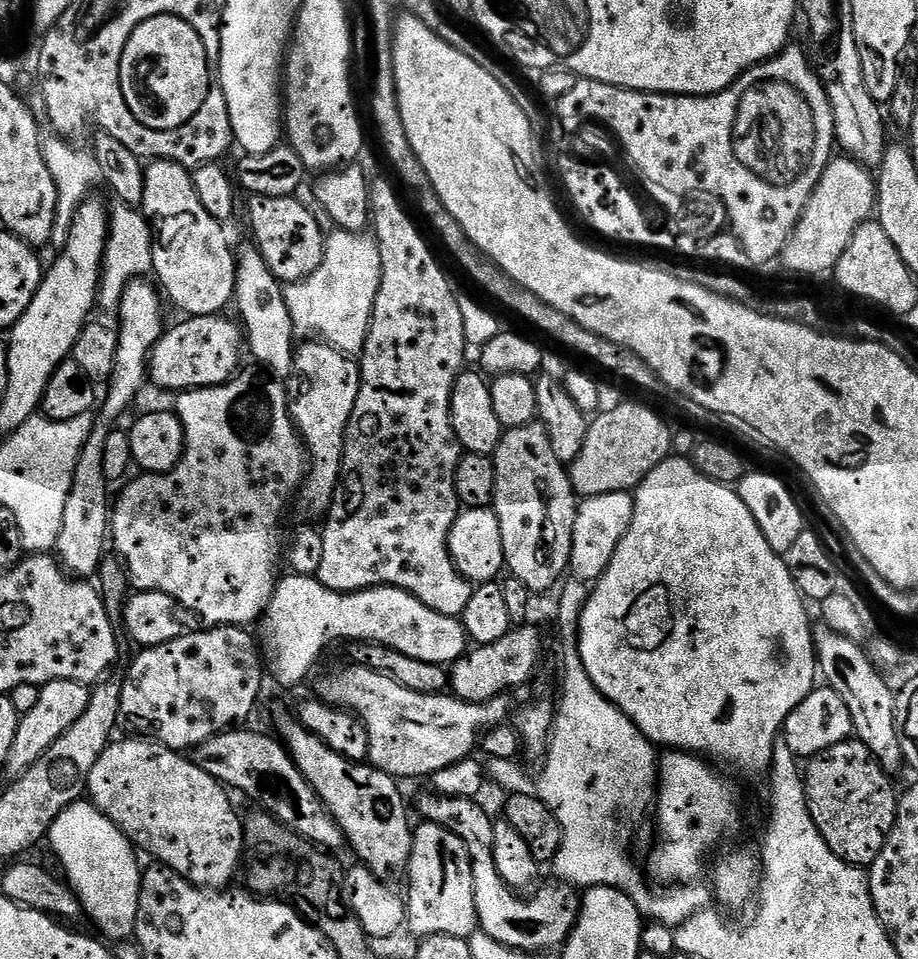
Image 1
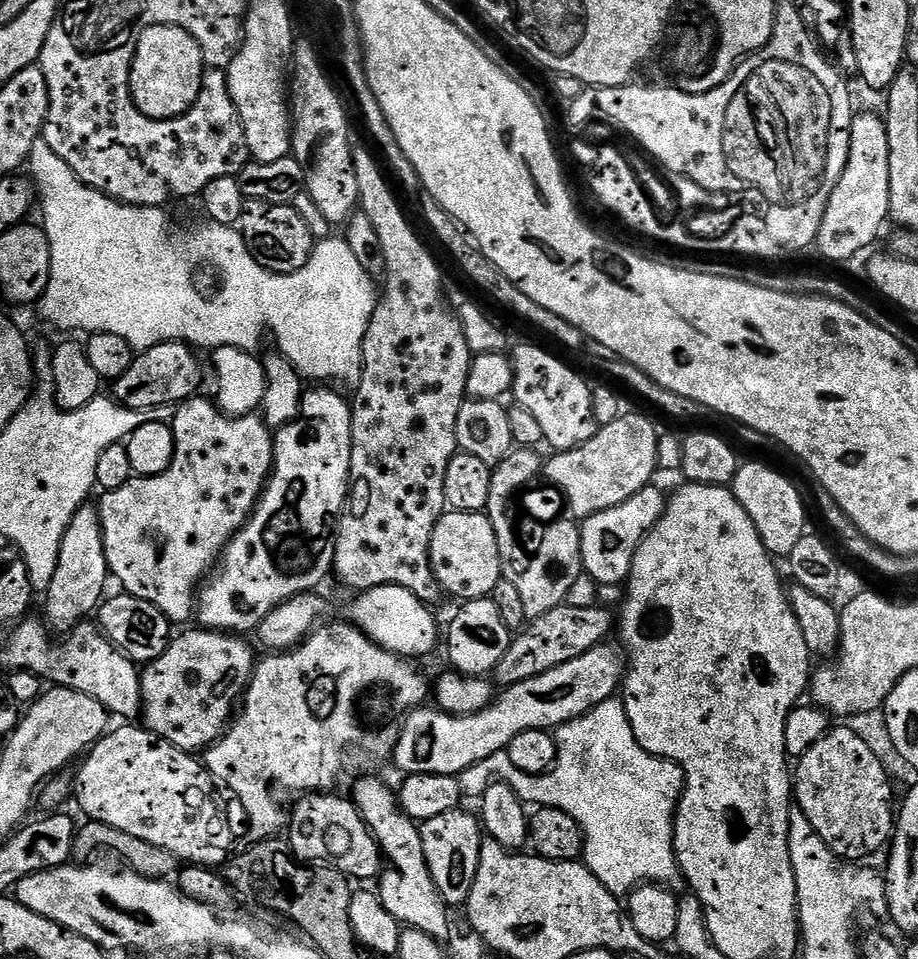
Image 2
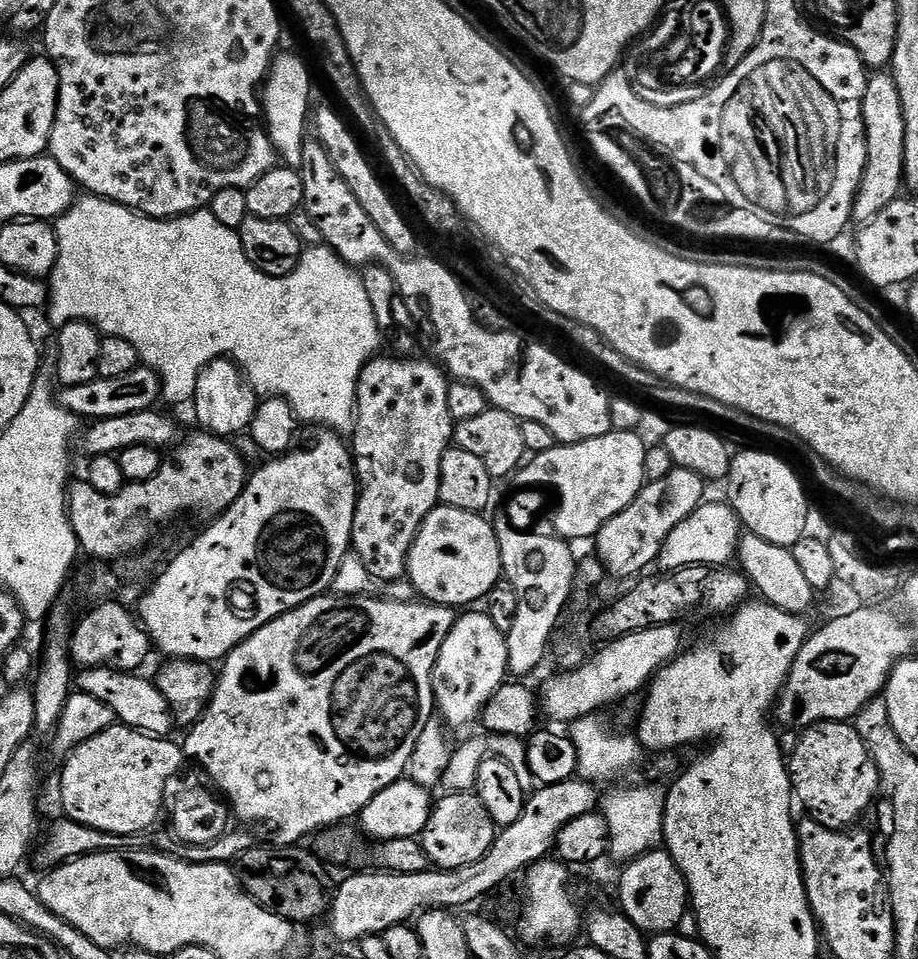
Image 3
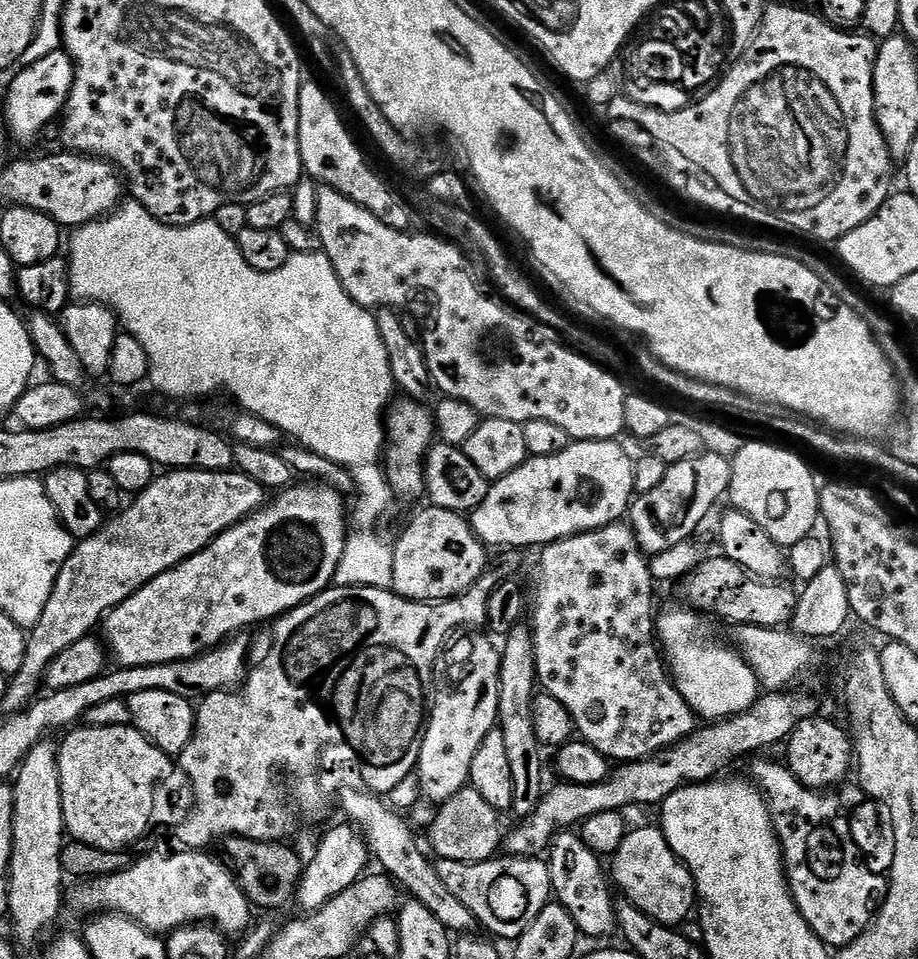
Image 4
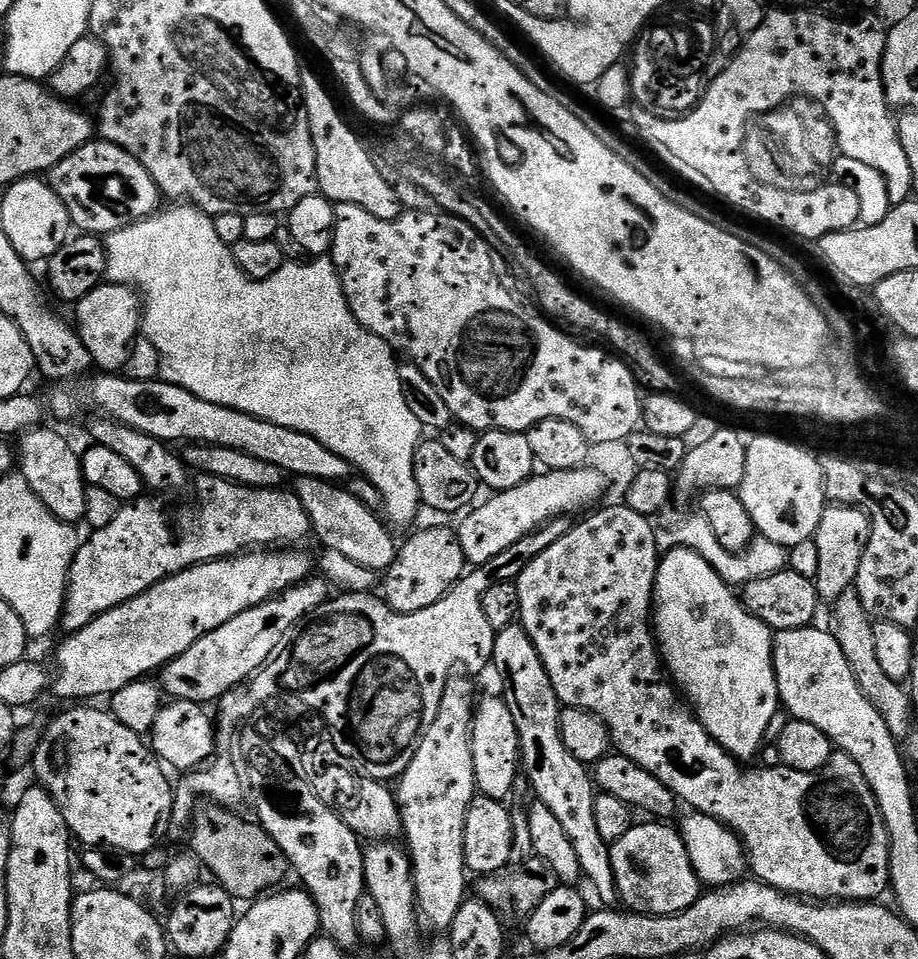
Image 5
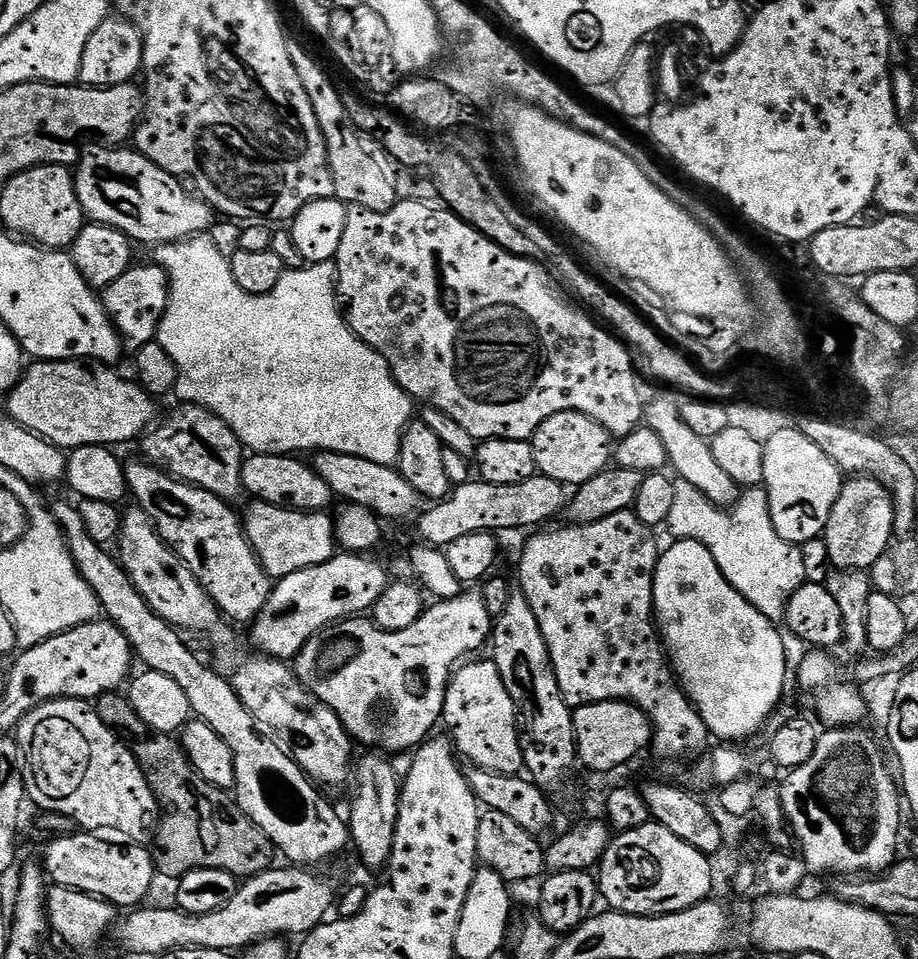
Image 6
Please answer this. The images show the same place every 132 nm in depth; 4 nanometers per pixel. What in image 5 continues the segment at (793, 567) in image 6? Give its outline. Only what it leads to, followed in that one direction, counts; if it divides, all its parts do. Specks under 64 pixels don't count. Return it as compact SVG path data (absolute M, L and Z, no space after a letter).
M703 514L695 515L688 516L685 520L676 520L665 532L661 531L658 536L659 543L668 550L689 548L696 551L724 579L725 583L731 586L743 586L749 584L751 580L761 580L775 572L785 571L786 565L789 563L789 553L781 544L756 538L749 544L746 551L731 552L718 542L718 538L714 538L714 530L710 526L710 522L706 522Z

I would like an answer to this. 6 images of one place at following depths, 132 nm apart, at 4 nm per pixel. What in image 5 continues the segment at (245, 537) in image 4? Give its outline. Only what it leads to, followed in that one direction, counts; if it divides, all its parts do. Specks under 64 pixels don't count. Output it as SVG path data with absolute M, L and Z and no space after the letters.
M253 550L243 553L239 556L225 556L222 560L208 560L205 564L196 564L193 568L188 568L185 572L179 572L176 576L168 576L161 584L150 586L150 590L146 590L142 594L138 594L134 598L130 598L130 602L118 605L114 610L106 610L106 614L102 614L98 618L90 621L85 628L77 632L65 635L64 641L60 644L60 649L56 652L56 672L54 668L54 692L61 696L64 700L72 700L68 702L92 702L95 696L104 696L111 698L118 690L122 690L122 686L132 684L135 680L143 680L151 677L153 674L159 673L165 664L169 664L174 658L178 658L178 654L182 654L186 650L190 650L190 646L194 646L194 642L198 642L198 638L202 638L206 634L210 634L210 630L218 630L218 626L226 626L226 622L230 622L230 618L234 618L238 614L242 614L246 610L250 610L254 606L258 606L262 602L271 600L273 596L292 588L296 584L300 584L309 579L314 572L314 556L308 552L300 552L304 550Z

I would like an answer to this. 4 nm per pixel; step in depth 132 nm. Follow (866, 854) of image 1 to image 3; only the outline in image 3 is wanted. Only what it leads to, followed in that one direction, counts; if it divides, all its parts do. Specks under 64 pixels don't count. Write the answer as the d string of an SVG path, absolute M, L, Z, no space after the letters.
M825 720L823 724L814 724L811 728L803 729L796 741L796 748L790 753L787 761L788 774L792 778L792 790L795 799L805 808L807 815L817 820L822 826L837 830L848 830L852 824L872 804L876 795L881 795L880 771L870 758L867 746L856 733L851 723L838 720Z

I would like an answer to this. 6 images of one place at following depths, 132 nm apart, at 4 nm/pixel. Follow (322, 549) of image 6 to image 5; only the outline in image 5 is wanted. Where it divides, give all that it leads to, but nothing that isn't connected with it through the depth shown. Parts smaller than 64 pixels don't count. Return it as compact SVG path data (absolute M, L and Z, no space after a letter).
M201 475L200 480L196 484L196 488L200 491L200 497L196 500L196 505L193 506L192 512L184 512L180 516L180 521L177 522L176 528L180 531L180 536L176 532L172 532L172 524L168 521L168 516L155 504L152 500L141 498L125 503L119 510L118 514L114 514L114 522L110 522L110 526L102 526L95 529L91 533L92 537L89 540L85 539L81 543L80 548L76 552L74 562L70 566L70 574L68 575L68 589L64 595L64 612L60 616L59 627L65 628L65 633L71 634L82 630L94 618L98 618L102 614L106 614L106 610L114 610L120 604L130 602L130 598L134 598L138 594L142 594L146 590L150 590L150 586L161 584L168 576L176 576L179 572L185 572L188 568L193 568L196 564L205 564L208 560L222 560L225 556L239 556L243 553L253 550L272 550L277 546L300 546L307 536L313 531L311 518L308 516L306 510L302 508L299 498L292 490L281 490L280 488L247 488L246 486L238 486L234 482L226 482L217 476Z

